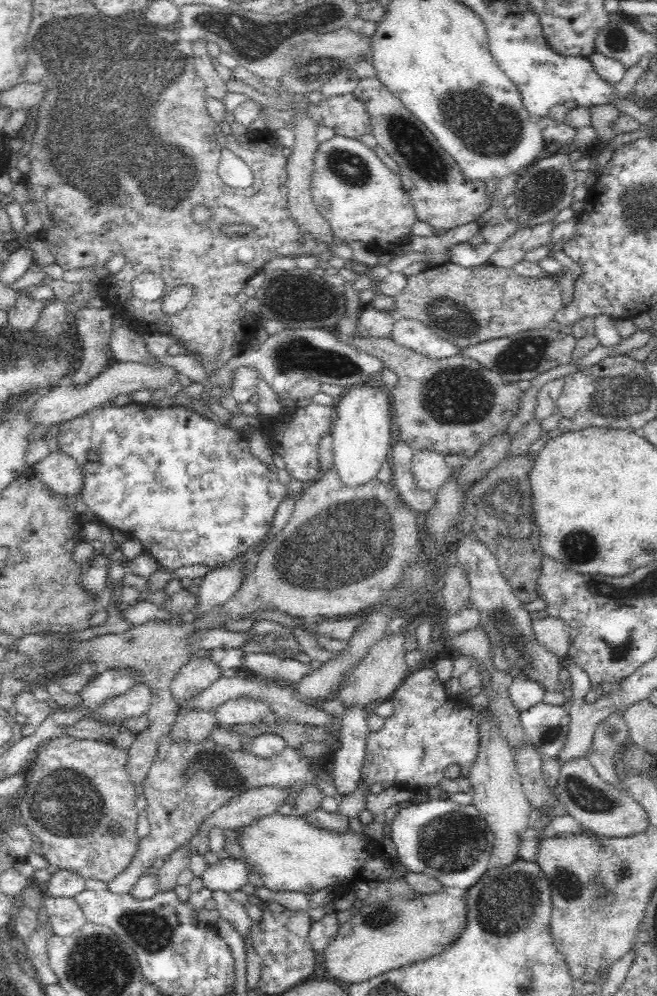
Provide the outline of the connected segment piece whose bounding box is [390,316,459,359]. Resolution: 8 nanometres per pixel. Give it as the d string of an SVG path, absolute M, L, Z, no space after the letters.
M398 316L390 337L396 344L432 359L448 358L459 354L459 348L455 344L440 338L430 328L411 318Z

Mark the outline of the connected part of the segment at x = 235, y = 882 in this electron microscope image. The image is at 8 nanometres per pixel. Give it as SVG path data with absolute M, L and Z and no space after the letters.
M220 858L218 863L207 865L201 875L202 884L211 891L223 890L231 893L248 883L249 871L250 866L245 858Z

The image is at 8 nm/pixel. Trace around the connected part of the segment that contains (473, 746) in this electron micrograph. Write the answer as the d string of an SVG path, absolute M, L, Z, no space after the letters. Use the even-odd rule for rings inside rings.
M432 668L420 669L407 676L389 701L393 704L394 712L389 718L386 718L381 730L368 734L365 764L360 771L360 779L364 779L368 787L371 787L374 782L381 783L390 780L412 791L440 786L443 792L449 794L471 792L469 774L478 757L478 740L480 740L478 726L484 718L483 711L475 712L467 702L464 703L461 699L446 693L445 685L437 678L436 671ZM451 764L457 764L460 767L458 778L452 779L444 776L444 771Z

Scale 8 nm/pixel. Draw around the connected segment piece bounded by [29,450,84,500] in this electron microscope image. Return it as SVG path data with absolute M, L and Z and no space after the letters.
M59 450L50 452L38 464L34 464L29 472L60 496L69 496L73 500L73 496L81 494L83 470L70 455Z

